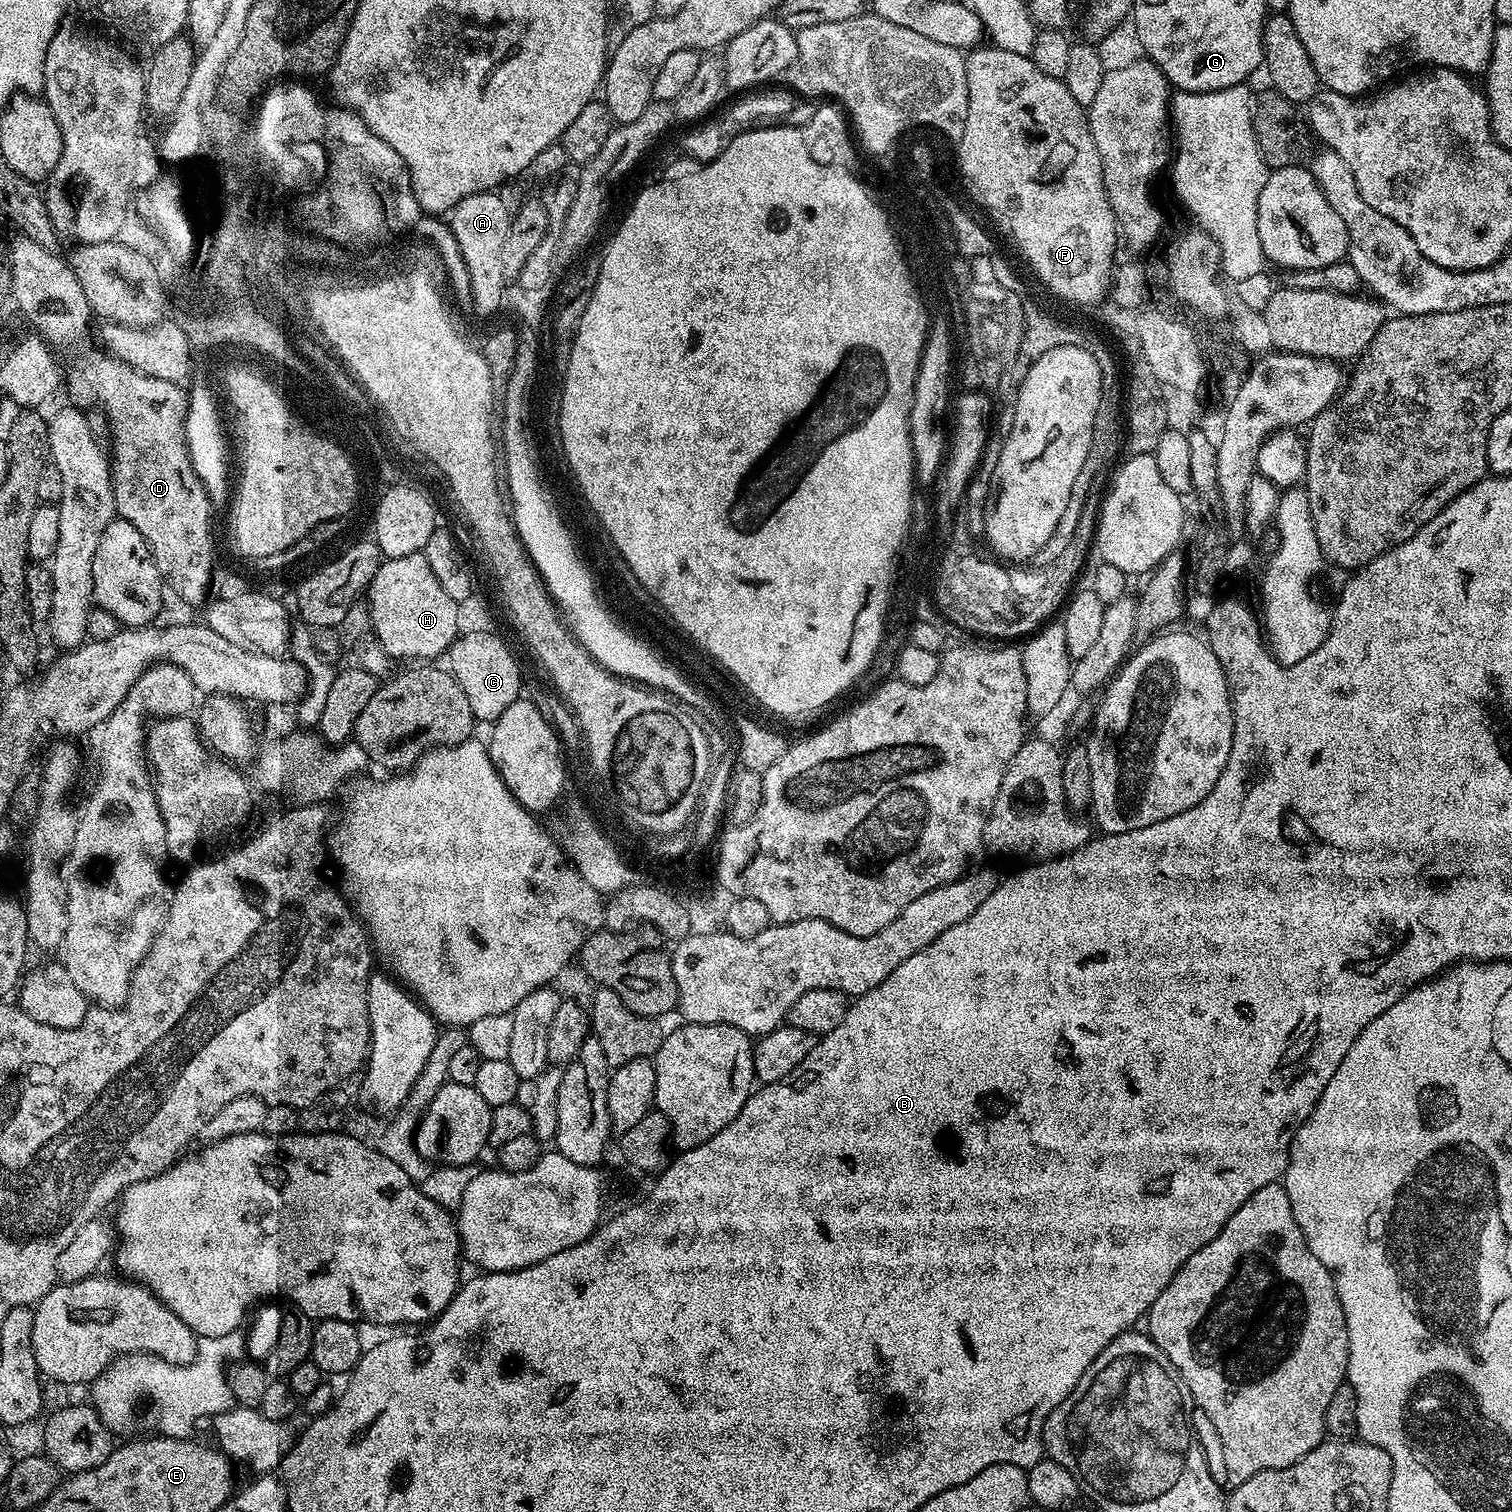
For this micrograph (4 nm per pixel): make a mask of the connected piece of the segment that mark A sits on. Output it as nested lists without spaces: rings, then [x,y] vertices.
[[[495,191],[470,194],[466,198],[462,198],[462,202],[458,202],[447,217],[450,233],[457,240],[458,249],[462,252],[462,258],[466,262],[466,270],[468,271],[467,291],[470,295],[472,294],[473,306],[484,316],[490,315],[491,312],[498,311],[499,313],[506,300],[506,281],[502,274],[502,242],[506,239],[506,230],[508,223],[512,220],[512,212],[510,207],[508,208],[507,202],[496,195],[500,194]]]

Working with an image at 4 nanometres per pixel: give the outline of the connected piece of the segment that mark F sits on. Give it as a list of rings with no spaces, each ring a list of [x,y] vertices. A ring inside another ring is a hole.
[[[977,46],[964,56],[968,124],[963,143],[964,173],[959,179],[968,187],[969,194],[988,211],[989,221],[998,219],[1004,227],[1012,228],[1032,263],[1051,284],[1050,288],[1056,290],[1056,298],[1069,300],[1072,304],[1100,304],[1109,299],[1112,287],[1112,273],[1117,263],[1118,221],[1104,192],[1102,162],[1088,129],[1085,109],[1074,102],[1074,94],[1070,94],[1063,80],[1042,74],[1042,70],[1034,66],[1031,55],[1014,54],[995,46],[984,47]],[[1020,146],[1022,158],[1026,158],[1028,146],[1052,146],[1048,152],[1050,158],[1042,164],[1022,164],[1022,174],[1018,174]]]

